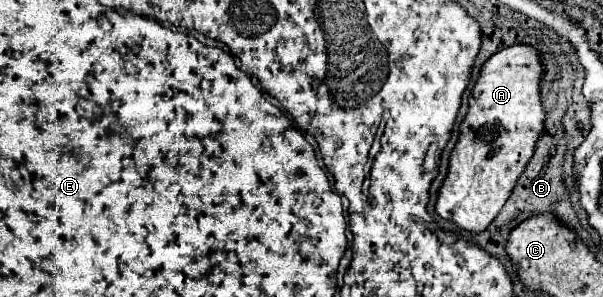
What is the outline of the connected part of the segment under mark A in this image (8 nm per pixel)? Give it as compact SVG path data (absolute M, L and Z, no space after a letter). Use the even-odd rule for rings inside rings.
M511 45L489 57L469 97L469 111L461 123L459 141L451 153L449 175L439 189L437 213L461 229L481 233L505 205L545 129L541 83L545 67L531 45Z

